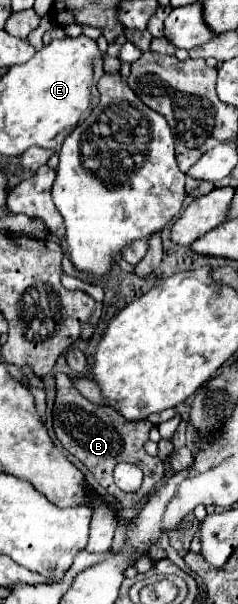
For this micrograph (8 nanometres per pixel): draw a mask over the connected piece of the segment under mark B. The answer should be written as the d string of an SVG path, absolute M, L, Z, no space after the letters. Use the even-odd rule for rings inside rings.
M62 372L56 374L56 402L52 408L52 418L54 418L54 434L60 440L60 444L64 446L64 450L74 454L94 474L94 478L108 490L108 494L114 496L114 500L118 502L120 508L136 506L142 498L146 498L162 482L164 462L154 456L148 456L144 452L144 442L148 440L152 422L148 422L148 420L128 422L116 410L92 404L72 386L70 378ZM118 462L130 462L130 464L136 464L142 468L144 482L138 492L126 494L114 484L112 472Z

